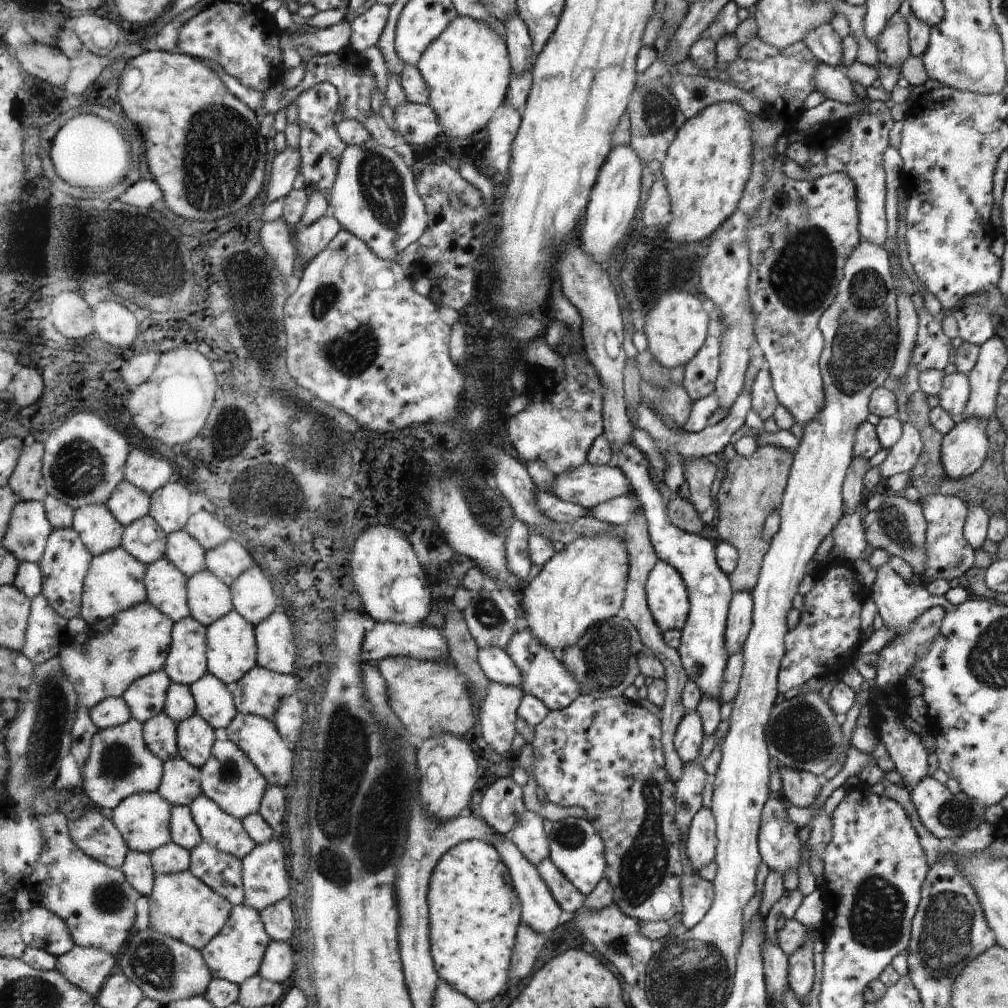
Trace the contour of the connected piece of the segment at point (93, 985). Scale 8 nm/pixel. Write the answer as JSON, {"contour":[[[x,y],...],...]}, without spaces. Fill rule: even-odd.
{"contour":[[[75,945],[68,954],[58,958],[58,969],[74,986],[85,990],[91,997],[101,992],[114,968],[114,958],[94,947]]]}

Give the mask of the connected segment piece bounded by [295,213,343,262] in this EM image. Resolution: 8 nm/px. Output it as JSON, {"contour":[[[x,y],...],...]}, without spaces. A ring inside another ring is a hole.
{"contour":[[[330,213],[304,227],[296,235],[295,249],[304,262],[310,262],[323,252],[343,226]]]}

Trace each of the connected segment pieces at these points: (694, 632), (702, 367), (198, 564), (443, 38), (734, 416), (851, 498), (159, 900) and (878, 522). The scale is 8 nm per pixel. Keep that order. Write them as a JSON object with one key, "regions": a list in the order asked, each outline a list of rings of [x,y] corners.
{"regions":[[[[632,442],[617,452],[617,466],[627,475],[632,492],[641,503],[653,549],[660,559],[671,563],[679,571],[690,595],[690,616],[681,630],[682,638],[677,648],[684,670],[689,680],[696,682],[703,694],[719,700],[720,685],[729,657],[726,630],[734,587],[731,585],[730,576],[719,566],[715,555],[714,536],[709,532],[698,535],[688,533],[671,522],[667,517],[667,506],[662,504],[661,495],[650,479],[648,461]]],[[[711,305],[707,329],[702,348],[687,362],[683,374],[682,385],[693,401],[699,401],[715,392],[715,382],[721,368],[721,341],[727,330],[725,314],[719,306]]],[[[188,531],[168,533],[167,559],[188,577],[206,570],[206,554],[200,543]]],[[[459,15],[417,62],[427,82],[429,104],[443,126],[443,139],[454,143],[482,131],[494,110],[506,101],[510,65],[505,38],[489,23]]],[[[744,391],[732,406],[730,412],[718,423],[708,425],[704,430],[697,433],[689,433],[686,430],[674,430],[669,428],[666,423],[652,409],[646,405],[644,400],[640,401],[633,410],[633,422],[638,429],[648,431],[653,438],[656,448],[661,452],[663,459],[672,465],[668,474],[663,474],[663,481],[670,489],[672,497],[688,498],[689,486],[684,478],[685,466],[698,459],[706,459],[709,455],[717,455],[723,452],[726,445],[730,442],[732,434],[742,428],[745,423],[746,414],[751,410],[751,392]]],[[[853,457],[849,464],[842,487],[844,506],[848,513],[853,513],[864,503],[867,493],[863,486],[863,480],[866,472],[870,469],[868,461],[860,457]]],[[[189,870],[183,873],[155,875],[154,889],[148,897],[148,904],[149,927],[154,932],[171,936],[198,950],[206,948],[222,932],[234,908],[227,898],[212,890]]],[[[884,496],[883,504],[875,511],[868,511],[862,517],[864,536],[872,548],[882,548],[889,555],[903,558],[913,573],[922,575],[927,559],[925,534],[927,520],[924,518],[918,502],[909,501],[900,496]]]]}

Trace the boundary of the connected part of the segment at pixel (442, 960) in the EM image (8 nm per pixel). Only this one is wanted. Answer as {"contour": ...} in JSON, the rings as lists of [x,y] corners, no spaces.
{"contour":[[[470,839],[449,848],[433,868],[429,891],[429,941],[438,978],[477,1005],[494,1000],[510,978],[511,956],[522,922],[522,903],[515,893],[508,867],[490,843]]]}

